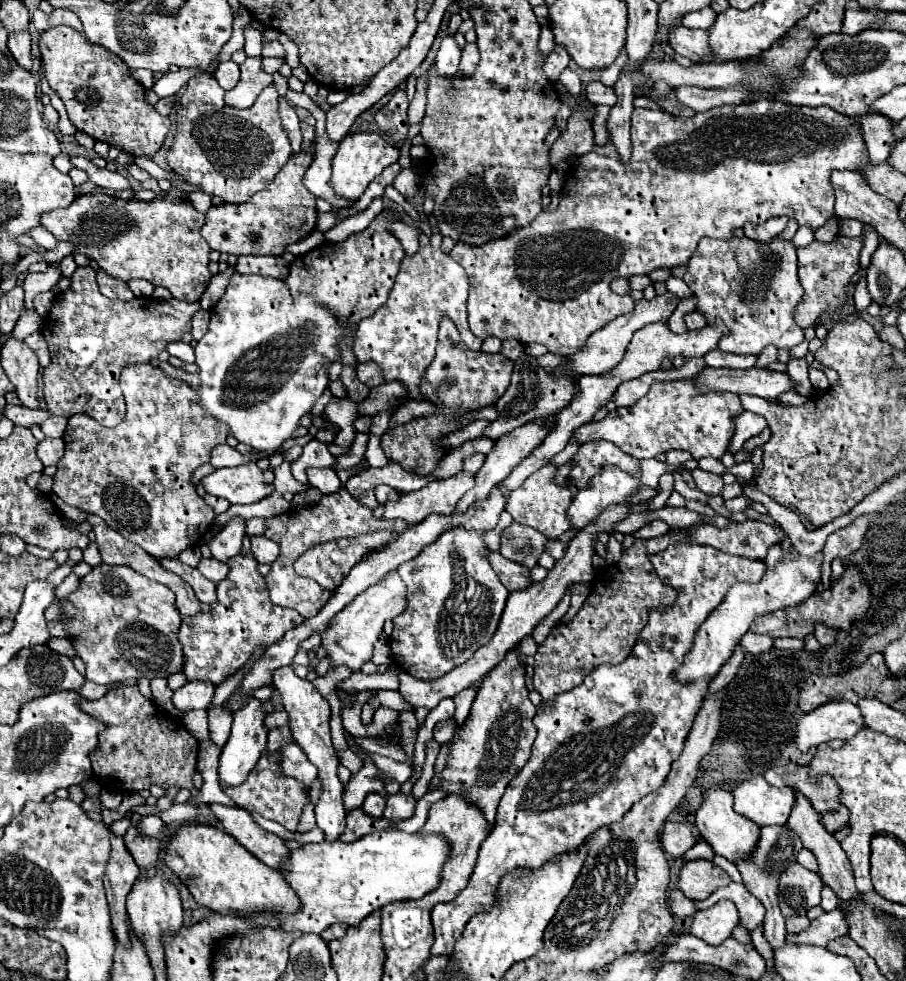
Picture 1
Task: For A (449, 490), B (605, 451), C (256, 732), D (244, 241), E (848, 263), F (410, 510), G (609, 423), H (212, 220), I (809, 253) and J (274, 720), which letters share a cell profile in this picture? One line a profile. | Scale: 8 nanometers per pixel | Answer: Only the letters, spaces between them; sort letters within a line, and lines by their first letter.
A F
B
C
D H
E I
G
J

